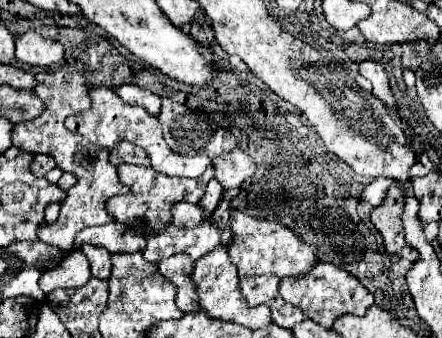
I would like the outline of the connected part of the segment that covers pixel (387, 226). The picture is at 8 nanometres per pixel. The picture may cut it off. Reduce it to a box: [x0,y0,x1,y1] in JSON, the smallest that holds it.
[371,184,419,262]

